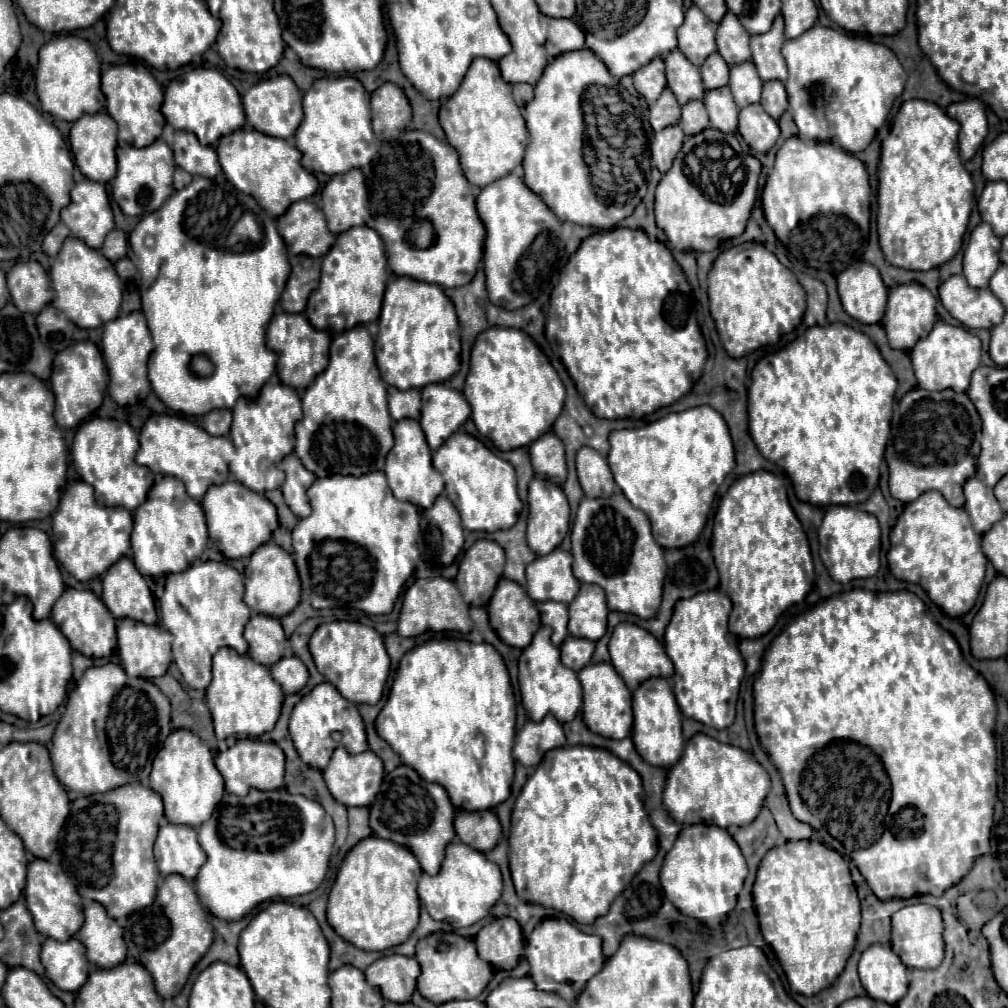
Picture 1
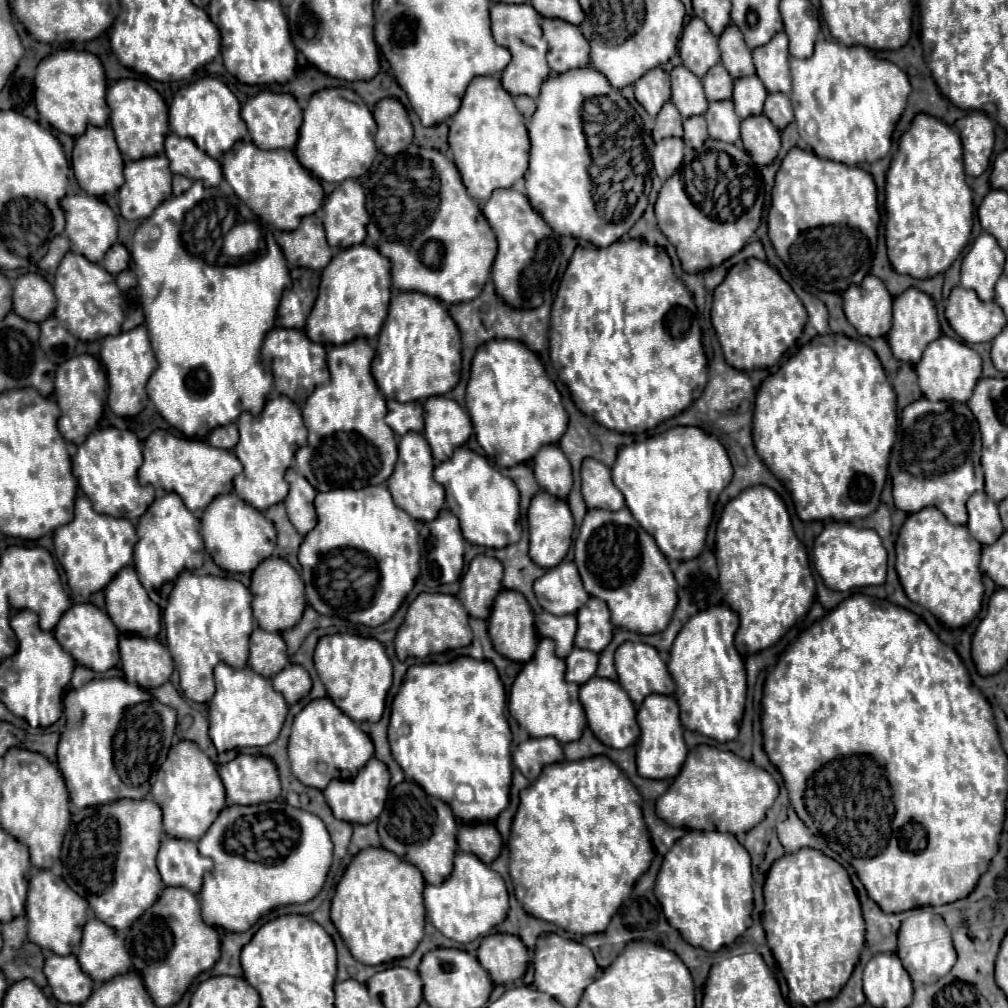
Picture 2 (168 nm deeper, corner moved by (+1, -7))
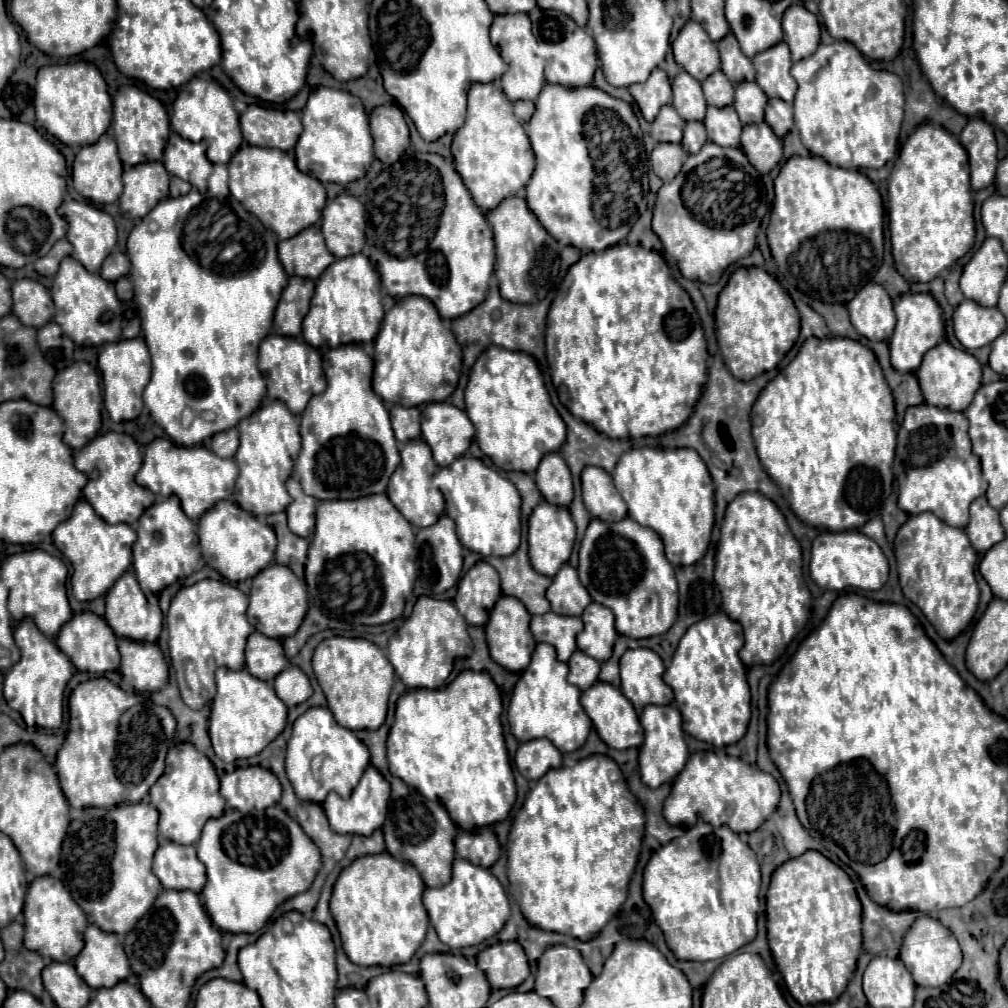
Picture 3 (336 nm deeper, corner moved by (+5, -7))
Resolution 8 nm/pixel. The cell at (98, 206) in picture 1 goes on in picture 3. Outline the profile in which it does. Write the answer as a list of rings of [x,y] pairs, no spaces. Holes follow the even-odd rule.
[[[67,198],[61,208],[59,208],[59,214],[67,220],[69,224],[69,230],[67,230],[67,240],[73,244],[73,254],[71,258],[79,260],[79,264],[83,264],[89,272],[99,272],[101,270],[101,264],[103,260],[109,256],[109,252],[115,248],[117,244],[117,228],[115,228],[115,220],[95,208],[93,204],[89,202],[77,202],[77,200],[71,200]]]

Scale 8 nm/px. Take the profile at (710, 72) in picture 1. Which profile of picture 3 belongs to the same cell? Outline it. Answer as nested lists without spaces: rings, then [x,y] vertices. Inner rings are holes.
[[[721,70],[713,72],[703,82],[703,92],[705,92],[705,100],[709,106],[725,108],[733,104],[733,84],[727,80],[727,76],[723,76]]]

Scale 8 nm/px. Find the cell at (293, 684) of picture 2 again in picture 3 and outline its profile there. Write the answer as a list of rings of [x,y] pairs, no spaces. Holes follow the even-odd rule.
[[[289,666],[285,668],[277,678],[275,678],[275,684],[273,684],[277,696],[287,704],[287,708],[293,708],[301,702],[305,702],[311,694],[313,694],[313,688],[311,688],[311,682],[309,678],[305,676],[305,672],[297,666]]]

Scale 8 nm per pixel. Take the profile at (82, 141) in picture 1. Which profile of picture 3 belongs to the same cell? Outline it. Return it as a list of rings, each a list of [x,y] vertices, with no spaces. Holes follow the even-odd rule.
[[[103,134],[97,144],[81,148],[75,156],[75,162],[73,162],[73,186],[75,186],[75,190],[83,198],[87,198],[95,204],[113,204],[119,200],[119,196],[123,192],[121,174],[123,174],[123,166],[121,166],[121,160],[117,156],[115,140],[109,134]]]

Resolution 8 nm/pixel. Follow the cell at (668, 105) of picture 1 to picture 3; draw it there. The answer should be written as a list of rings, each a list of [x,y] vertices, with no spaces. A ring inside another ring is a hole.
[[[663,106],[655,122],[651,124],[651,138],[655,142],[681,142],[685,120],[675,112],[673,106]]]

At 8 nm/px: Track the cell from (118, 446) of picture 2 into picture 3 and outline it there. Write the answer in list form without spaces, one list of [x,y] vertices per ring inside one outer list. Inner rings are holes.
[[[117,432],[97,436],[95,440],[91,440],[91,444],[87,444],[75,454],[75,468],[93,476],[83,488],[83,498],[93,506],[99,518],[103,518],[109,524],[135,524],[139,516],[155,502],[155,494],[151,498],[151,492],[147,488],[135,484],[135,474],[141,468],[141,462],[143,458],[137,442],[131,436]]]

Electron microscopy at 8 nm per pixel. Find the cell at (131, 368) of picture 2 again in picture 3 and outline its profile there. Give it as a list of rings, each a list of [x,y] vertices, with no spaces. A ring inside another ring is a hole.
[[[131,338],[131,340],[119,340],[115,344],[101,346],[99,354],[99,370],[103,376],[103,404],[109,412],[111,420],[123,422],[133,420],[143,410],[143,388],[147,386],[151,378],[151,356],[147,350],[147,344],[143,338]]]

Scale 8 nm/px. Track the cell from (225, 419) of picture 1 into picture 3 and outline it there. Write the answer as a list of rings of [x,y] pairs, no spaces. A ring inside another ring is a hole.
[[[237,428],[219,432],[211,440],[211,450],[221,458],[233,458],[237,448],[239,448],[239,430]]]

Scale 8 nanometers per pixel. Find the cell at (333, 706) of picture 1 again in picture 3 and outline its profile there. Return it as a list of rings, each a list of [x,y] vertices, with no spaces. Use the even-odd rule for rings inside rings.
[[[309,708],[303,716],[295,720],[293,734],[287,742],[285,768],[287,768],[287,778],[291,780],[291,786],[295,788],[299,800],[321,804],[331,790],[347,798],[351,796],[353,788],[359,784],[359,778],[363,776],[367,766],[369,766],[367,746],[351,730],[339,726],[331,716],[329,708]],[[319,754],[329,758],[329,782],[315,780],[311,772],[311,760]]]

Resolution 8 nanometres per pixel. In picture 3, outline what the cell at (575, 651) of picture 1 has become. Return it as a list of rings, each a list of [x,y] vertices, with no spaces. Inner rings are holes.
[[[577,650],[569,660],[569,682],[579,686],[581,690],[587,690],[597,682],[599,668],[601,664],[595,658]]]

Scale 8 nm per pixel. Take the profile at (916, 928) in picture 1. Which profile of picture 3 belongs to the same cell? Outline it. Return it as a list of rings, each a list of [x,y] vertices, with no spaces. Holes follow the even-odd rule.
[[[923,914],[915,920],[915,924],[905,934],[899,958],[911,972],[915,984],[937,988],[937,986],[947,984],[953,978],[953,974],[957,972],[957,968],[961,966],[961,948],[949,928],[945,928],[939,920]]]

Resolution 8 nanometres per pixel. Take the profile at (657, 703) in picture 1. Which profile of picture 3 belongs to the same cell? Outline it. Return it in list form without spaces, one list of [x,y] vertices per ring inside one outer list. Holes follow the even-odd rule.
[[[669,704],[669,706],[647,706],[641,714],[641,726],[645,730],[645,742],[643,742],[641,752],[639,752],[641,780],[649,788],[659,788],[665,782],[673,782],[689,758],[689,750],[687,750],[687,744],[683,738],[679,710],[673,704]]]

